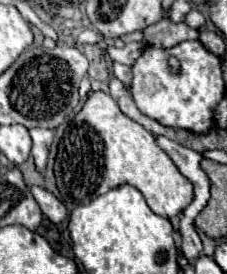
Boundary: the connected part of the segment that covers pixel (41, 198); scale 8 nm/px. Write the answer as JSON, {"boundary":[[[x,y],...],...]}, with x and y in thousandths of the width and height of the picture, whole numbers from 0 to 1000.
{"boundary":[[[141,682],[141,712],[150,712],[159,741],[176,748],[185,777],[194,777],[229,814],[273,814],[273,807],[291,799],[291,785],[300,785],[291,755],[282,755],[220,697],[203,697],[203,690],[185,690],[185,682]]]}

